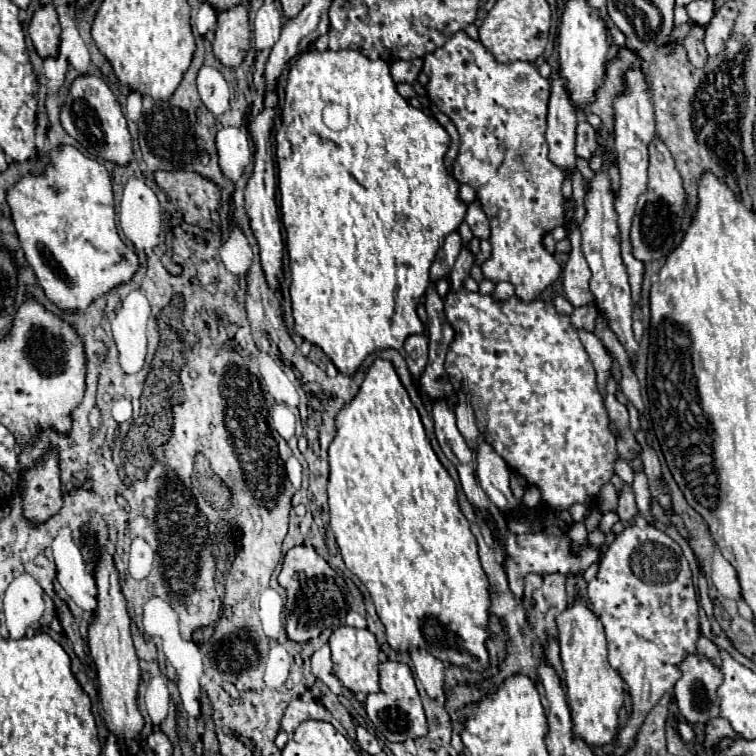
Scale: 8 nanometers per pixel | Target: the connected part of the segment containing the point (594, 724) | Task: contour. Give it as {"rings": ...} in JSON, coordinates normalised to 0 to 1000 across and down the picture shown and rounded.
{"rings":[[[758,792],[750,808],[737,819],[742,874],[747,885],[750,925],[758,954],[758,972],[774,980],[779,988],[795,988],[813,978],[819,951],[816,943],[824,935],[824,898],[803,874],[803,848],[792,816],[771,800],[769,792]]]}

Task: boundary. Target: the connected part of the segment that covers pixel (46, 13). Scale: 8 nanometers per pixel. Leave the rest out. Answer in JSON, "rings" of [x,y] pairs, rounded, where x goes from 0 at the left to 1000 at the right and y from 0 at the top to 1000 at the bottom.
{"rings":[[[67,4],[60,7],[60,9],[52,9],[46,15],[46,20],[44,20],[44,25],[36,36],[36,44],[38,44],[44,62],[46,62],[46,67],[54,78],[75,75],[81,36],[78,36],[73,9]]]}

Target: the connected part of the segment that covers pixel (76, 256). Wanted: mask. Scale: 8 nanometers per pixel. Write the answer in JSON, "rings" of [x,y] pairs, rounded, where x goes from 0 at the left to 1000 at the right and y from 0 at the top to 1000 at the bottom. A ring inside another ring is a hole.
{"rings":[[[99,194],[73,197],[62,226],[57,231],[38,229],[22,239],[9,266],[33,340],[60,390],[75,406],[86,411],[112,409],[123,396],[171,372],[181,358],[181,335],[155,308],[142,224]]]}

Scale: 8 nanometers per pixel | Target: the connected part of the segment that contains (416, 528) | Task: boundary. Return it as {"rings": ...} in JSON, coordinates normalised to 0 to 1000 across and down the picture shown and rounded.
{"rings":[[[512,475],[493,478],[493,483],[485,488],[483,504],[475,512],[475,520],[446,546],[443,567],[446,567],[446,573],[435,589],[435,607],[433,607],[435,610],[433,655],[435,655],[435,676],[438,676],[435,697],[446,713],[446,721],[448,721],[448,729],[451,729],[451,737],[454,737],[459,753],[464,758],[470,758],[478,766],[478,771],[485,776],[485,782],[491,784],[499,813],[509,827],[515,853],[525,861],[538,861],[544,856],[565,856],[567,864],[583,874],[594,874],[599,880],[612,880],[626,888],[642,888],[647,882],[647,866],[642,858],[642,848],[647,843],[644,819],[647,819],[649,795],[647,795],[647,769],[639,758],[639,750],[636,750],[636,742],[631,734],[631,716],[620,700],[615,681],[607,673],[604,655],[602,655],[602,636],[597,634],[597,628],[589,623],[589,618],[578,607],[578,602],[562,575],[554,546],[552,546],[549,536],[544,533],[536,512],[530,509],[517,478],[512,478]]]}

